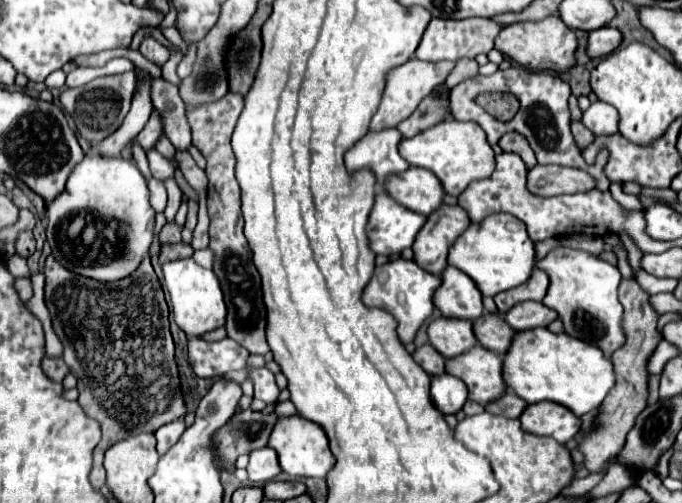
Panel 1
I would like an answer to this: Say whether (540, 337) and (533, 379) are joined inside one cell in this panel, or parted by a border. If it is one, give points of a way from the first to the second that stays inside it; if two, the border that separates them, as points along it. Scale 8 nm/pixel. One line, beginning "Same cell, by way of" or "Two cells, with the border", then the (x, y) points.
Same cell, by way of (537, 367)

